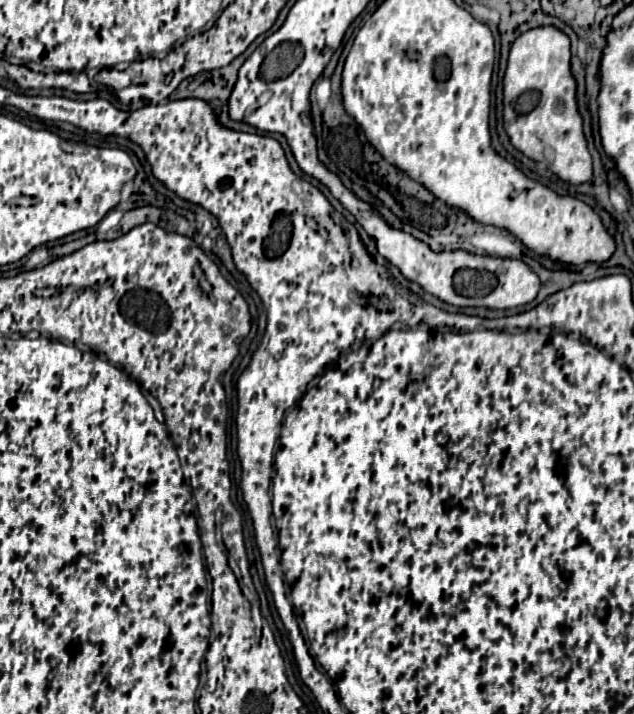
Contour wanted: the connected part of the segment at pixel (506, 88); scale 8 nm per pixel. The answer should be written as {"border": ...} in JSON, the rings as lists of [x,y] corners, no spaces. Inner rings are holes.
{"border":[[[539,26],[523,32],[511,46],[509,64],[503,78],[505,130],[511,144],[535,160],[549,160],[551,170],[571,184],[591,178],[593,160],[583,134],[583,120],[577,106],[577,82],[569,68],[571,40],[555,26]],[[527,90],[539,90],[541,100],[529,114],[517,114],[515,102]]]}

